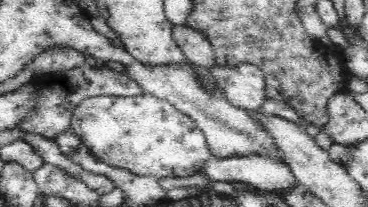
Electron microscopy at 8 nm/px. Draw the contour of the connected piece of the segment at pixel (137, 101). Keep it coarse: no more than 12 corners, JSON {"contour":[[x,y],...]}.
{"contour":[[92,96],[71,129],[107,164],[157,179],[213,157],[167,100]]}

